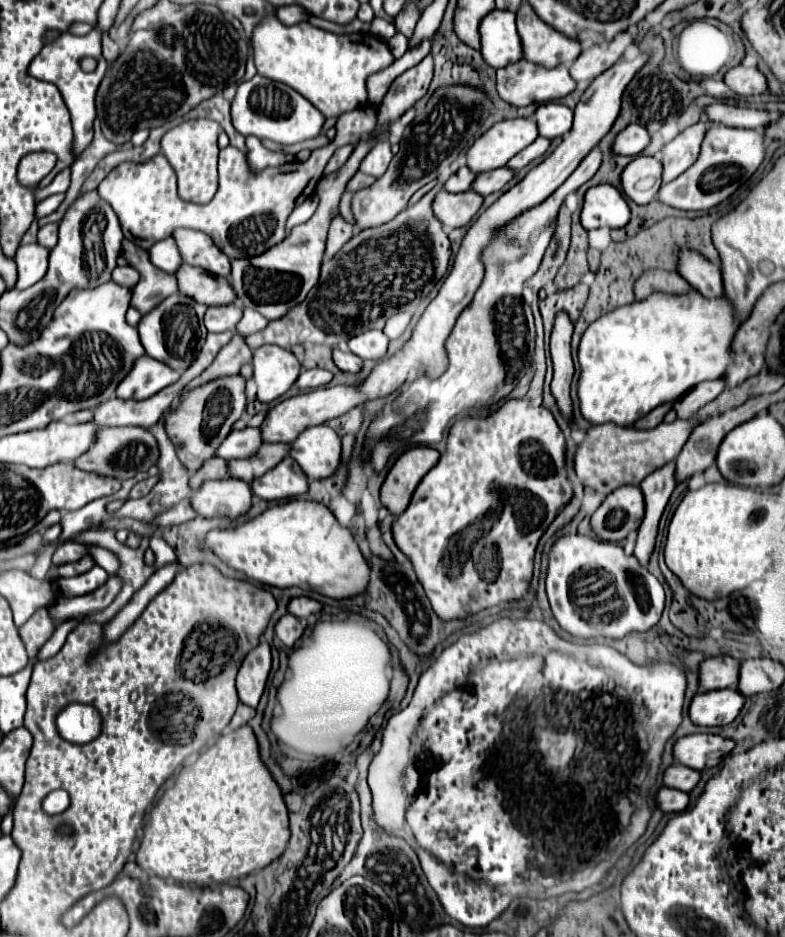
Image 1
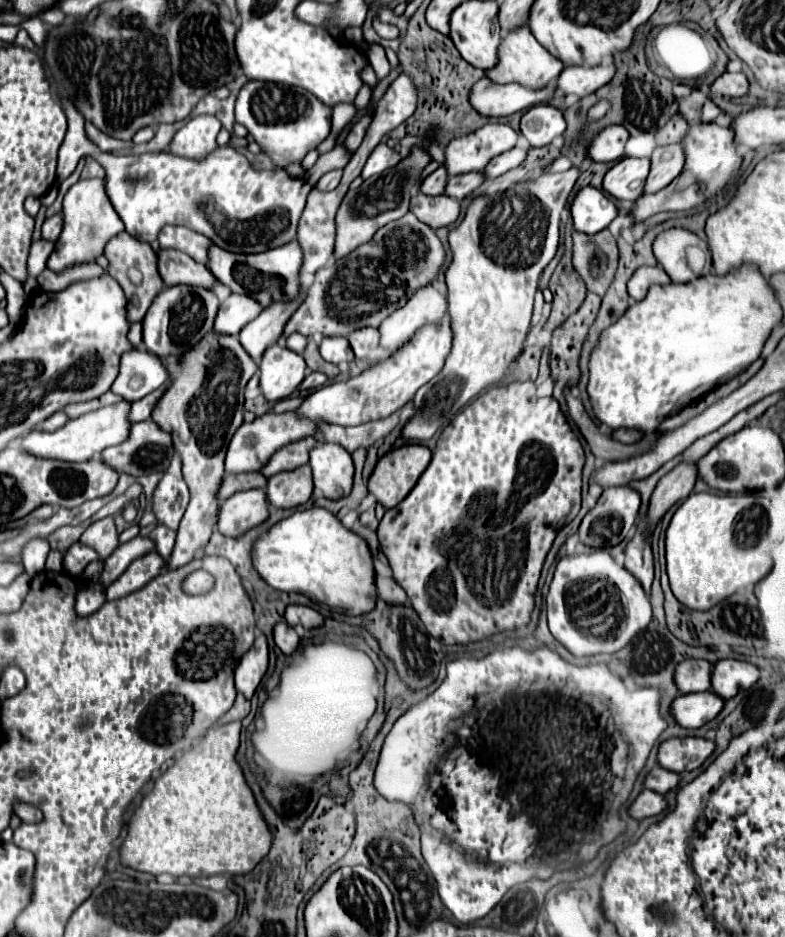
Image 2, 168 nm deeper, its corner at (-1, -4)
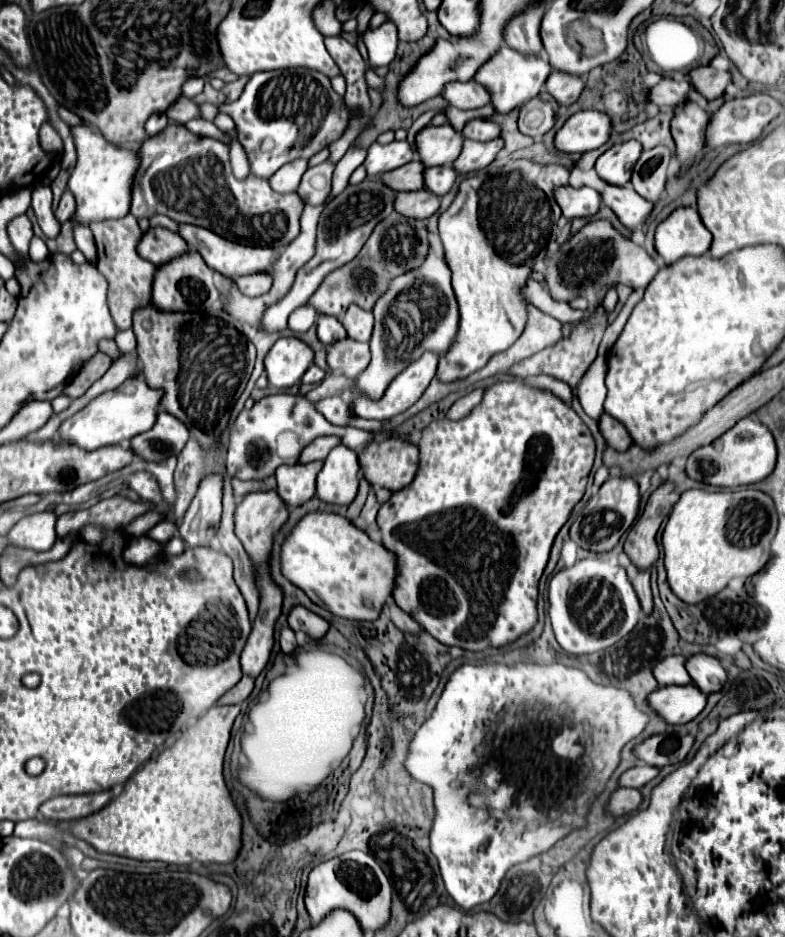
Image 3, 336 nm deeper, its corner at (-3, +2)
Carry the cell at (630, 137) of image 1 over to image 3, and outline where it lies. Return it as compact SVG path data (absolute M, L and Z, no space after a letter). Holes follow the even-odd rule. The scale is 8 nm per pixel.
M578 111L556 131L554 147L562 153L586 153L610 137L610 119L602 111Z

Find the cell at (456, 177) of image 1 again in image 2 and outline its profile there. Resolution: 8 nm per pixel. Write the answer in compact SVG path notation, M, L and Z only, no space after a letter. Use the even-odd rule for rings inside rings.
M440 167L438 171L434 171L428 179L424 179L424 183L420 185L422 193L426 195L442 195L446 189L446 181L448 181L448 171L444 167Z

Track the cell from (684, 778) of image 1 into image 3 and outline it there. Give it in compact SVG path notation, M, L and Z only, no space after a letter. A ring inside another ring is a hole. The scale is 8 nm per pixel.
M634 765L632 769L624 771L618 779L618 785L620 787L634 787L634 789L640 789L642 785L646 785L650 779L654 779L658 775L658 769L656 767L650 767L650 765Z

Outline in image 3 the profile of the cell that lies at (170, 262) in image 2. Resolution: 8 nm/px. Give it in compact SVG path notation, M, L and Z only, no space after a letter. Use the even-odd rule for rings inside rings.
M148 229L144 237L140 239L140 245L136 247L140 257L148 259L156 267L186 253L188 245L182 241L178 233L172 233L168 229Z

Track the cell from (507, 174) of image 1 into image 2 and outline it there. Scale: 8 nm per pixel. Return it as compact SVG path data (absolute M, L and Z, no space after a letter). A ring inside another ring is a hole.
M468 173L468 175L450 177L450 181L446 185L446 195L462 201L472 191L476 191L484 183L484 179L486 179L486 175L482 175L482 173Z

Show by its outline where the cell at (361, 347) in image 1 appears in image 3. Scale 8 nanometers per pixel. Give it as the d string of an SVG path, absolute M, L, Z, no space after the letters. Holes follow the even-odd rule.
M350 305L346 313L342 315L342 325L348 333L348 337L356 341L370 341L372 327L374 327L374 317L372 311L360 309L358 305Z

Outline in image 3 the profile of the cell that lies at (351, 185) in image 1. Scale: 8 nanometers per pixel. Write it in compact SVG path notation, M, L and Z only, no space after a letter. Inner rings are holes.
M326 161L322 165L310 167L304 177L302 183L298 187L300 199L306 205L322 205L324 199L330 193L330 181L332 181L332 171L334 171L334 163Z

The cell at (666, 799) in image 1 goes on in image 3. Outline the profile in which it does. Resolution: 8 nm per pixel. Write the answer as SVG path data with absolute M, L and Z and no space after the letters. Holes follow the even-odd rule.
M616 789L612 795L610 795L610 801L606 805L606 813L610 813L612 817L622 817L622 815L628 815L630 811L634 811L642 801L642 795L640 791L636 789Z

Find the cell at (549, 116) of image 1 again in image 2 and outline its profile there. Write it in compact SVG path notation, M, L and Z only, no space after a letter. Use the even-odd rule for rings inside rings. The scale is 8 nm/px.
M534 105L522 115L520 133L528 139L532 147L544 147L556 137L564 135L566 121L562 111L552 105Z

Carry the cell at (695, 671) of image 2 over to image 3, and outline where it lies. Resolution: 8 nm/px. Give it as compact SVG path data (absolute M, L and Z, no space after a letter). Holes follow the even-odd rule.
M672 655L664 657L660 663L652 667L652 675L656 677L658 685L688 685L692 679L684 669L684 657Z

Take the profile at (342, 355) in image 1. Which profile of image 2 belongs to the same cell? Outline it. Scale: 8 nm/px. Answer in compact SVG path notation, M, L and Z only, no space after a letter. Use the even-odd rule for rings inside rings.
M326 337L320 345L320 355L328 363L340 365L340 363L350 363L354 361L354 351L350 351L350 343L346 337Z

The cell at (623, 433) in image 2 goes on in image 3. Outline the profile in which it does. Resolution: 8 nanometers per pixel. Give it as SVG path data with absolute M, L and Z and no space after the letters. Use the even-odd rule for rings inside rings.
M602 413L600 421L598 421L598 429L602 433L602 437L606 439L608 445L612 445L612 449L628 449L632 445L632 437L628 435L626 427L616 421L614 417L610 417L608 413Z

